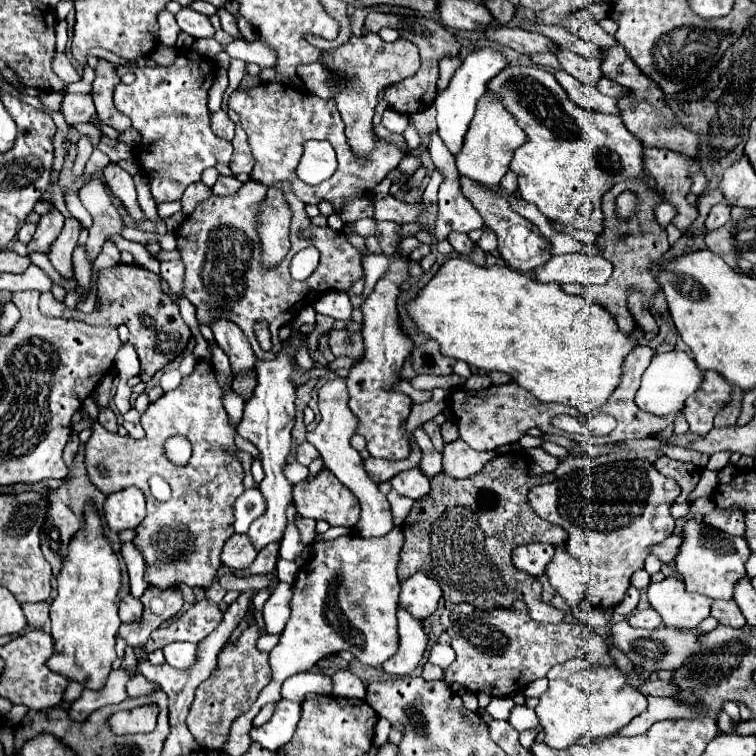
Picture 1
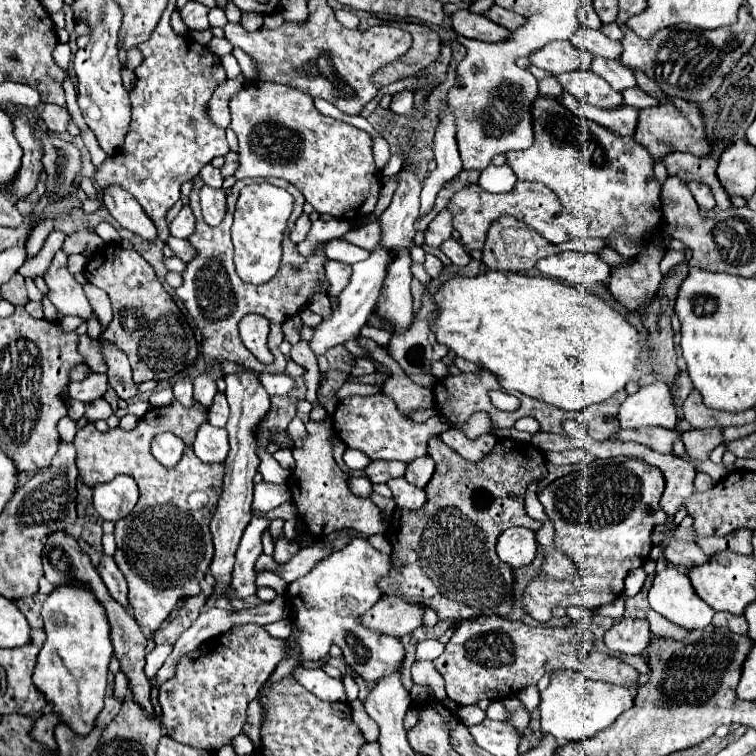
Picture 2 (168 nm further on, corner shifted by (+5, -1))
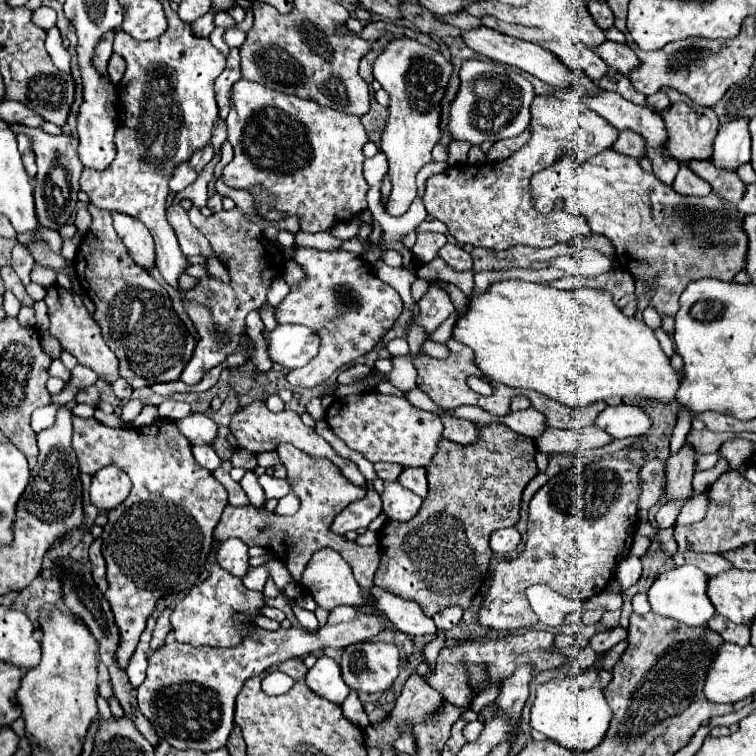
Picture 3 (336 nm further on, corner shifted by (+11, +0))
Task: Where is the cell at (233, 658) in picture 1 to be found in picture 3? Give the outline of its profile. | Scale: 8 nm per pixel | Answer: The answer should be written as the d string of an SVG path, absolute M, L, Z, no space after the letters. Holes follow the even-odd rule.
M337 606L331 610L329 620L319 630L289 628L289 630L263 630L253 628L239 646L211 648L191 646L181 642L163 644L149 656L149 668L145 682L137 688L137 704L141 714L151 722L161 740L167 740L177 750L201 750L211 752L227 744L233 730L235 698L241 692L247 678L261 674L273 664L307 656L321 648L345 648L355 642L369 640L383 632L387 620L375 614L359 614L351 606Z

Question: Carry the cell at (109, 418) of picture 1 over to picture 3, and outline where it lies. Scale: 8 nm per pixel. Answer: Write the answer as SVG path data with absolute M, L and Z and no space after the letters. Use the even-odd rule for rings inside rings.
M97 386L79 388L77 394L75 394L75 402L85 402L85 404L89 404L89 406L97 404L97 402L99 402L99 390L97 390Z

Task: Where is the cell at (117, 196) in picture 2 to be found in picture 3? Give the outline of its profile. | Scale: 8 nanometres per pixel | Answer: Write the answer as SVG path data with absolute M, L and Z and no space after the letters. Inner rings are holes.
M113 212L113 226L127 246L129 256L145 270L151 270L155 266L155 242L149 230L137 220L129 218L125 214Z

